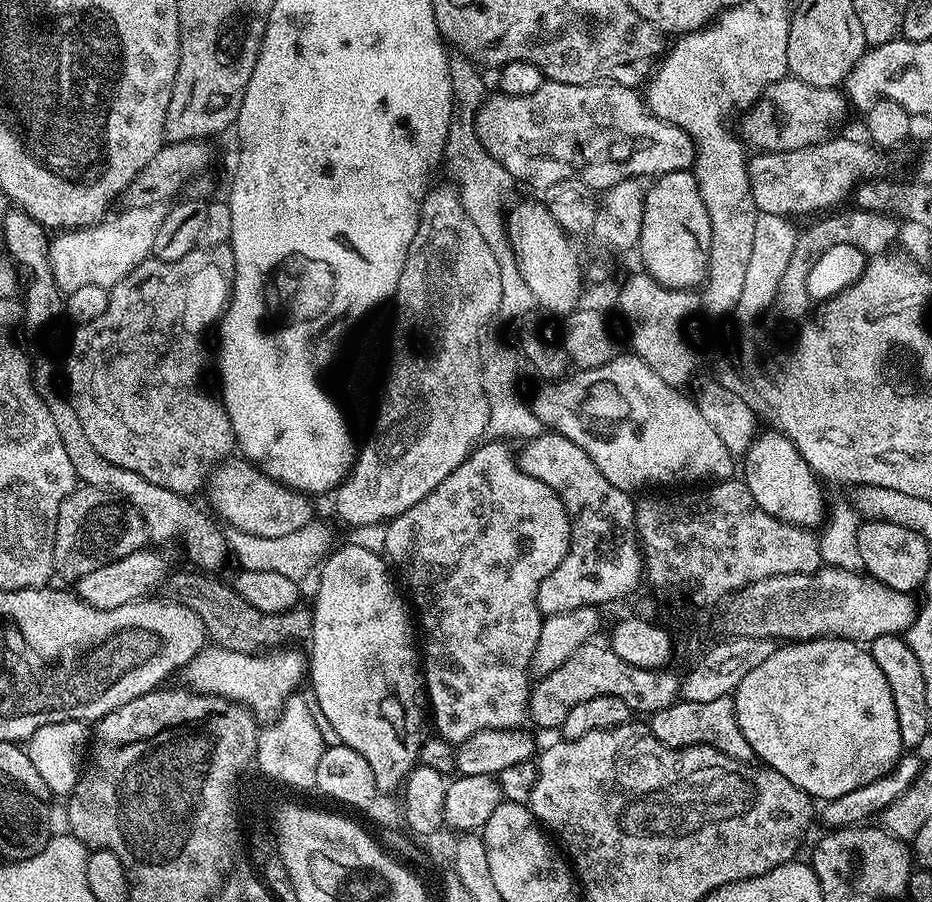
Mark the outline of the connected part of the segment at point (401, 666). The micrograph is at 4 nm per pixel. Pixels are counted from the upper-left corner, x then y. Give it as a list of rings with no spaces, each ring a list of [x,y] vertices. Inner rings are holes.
[[[345,543],[343,547],[332,557],[329,555],[319,569],[320,585],[316,588],[316,605],[312,604],[310,608],[310,680],[312,676],[312,692],[316,695],[314,704],[319,715],[324,720],[328,719],[329,726],[336,731],[335,739],[339,743],[358,750],[358,754],[362,754],[362,758],[370,762],[370,770],[374,770],[376,791],[384,794],[394,791],[395,788],[397,791],[407,780],[409,772],[417,767],[420,748],[426,739],[426,712],[422,707],[422,668],[418,663],[418,632],[414,627],[413,613],[385,557],[357,544]]]

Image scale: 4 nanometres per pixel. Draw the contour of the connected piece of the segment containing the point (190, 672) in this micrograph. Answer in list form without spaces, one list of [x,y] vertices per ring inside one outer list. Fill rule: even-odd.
[[[217,646],[205,647],[183,669],[187,687],[210,696],[224,696],[252,711],[260,722],[272,722],[280,715],[289,696],[297,691],[300,679],[306,676],[306,656],[296,646],[283,646],[263,654],[232,652]]]

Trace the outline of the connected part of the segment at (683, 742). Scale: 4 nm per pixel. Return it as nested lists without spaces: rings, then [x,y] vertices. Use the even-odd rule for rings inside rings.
[[[732,696],[714,698],[714,702],[680,700],[669,708],[651,713],[650,720],[652,736],[668,748],[689,748],[695,744],[709,744],[711,748],[716,748],[736,760],[747,761],[752,756],[752,748],[746,742],[736,721],[736,701]]]

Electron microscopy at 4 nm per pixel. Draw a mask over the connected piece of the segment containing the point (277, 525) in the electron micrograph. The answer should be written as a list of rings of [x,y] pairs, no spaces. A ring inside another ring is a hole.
[[[225,458],[219,461],[206,481],[207,492],[217,514],[229,524],[229,529],[238,532],[258,534],[262,538],[280,538],[282,534],[302,530],[302,526],[314,520],[312,504],[308,501],[311,499],[305,493],[272,479],[251,460]]]

